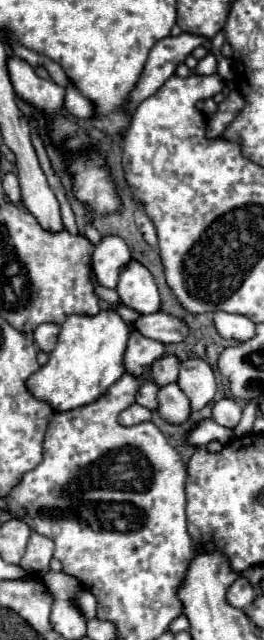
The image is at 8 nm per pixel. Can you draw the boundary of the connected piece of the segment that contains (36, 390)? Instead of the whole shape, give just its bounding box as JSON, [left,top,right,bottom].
[27,308,131,410]

